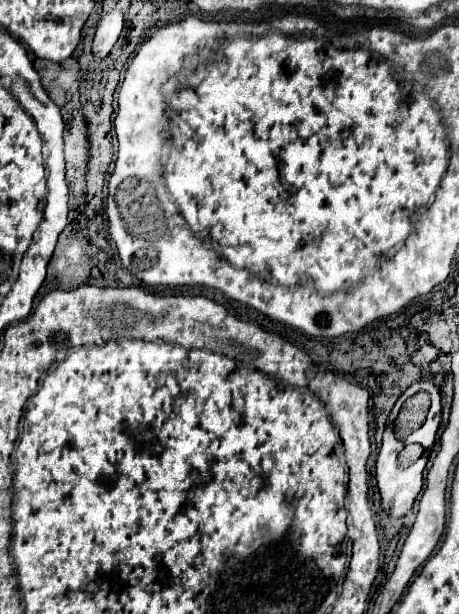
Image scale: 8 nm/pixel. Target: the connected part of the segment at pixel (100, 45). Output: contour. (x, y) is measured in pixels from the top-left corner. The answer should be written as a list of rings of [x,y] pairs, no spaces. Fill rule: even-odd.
[[[115,7],[109,13],[105,13],[99,21],[99,27],[97,27],[97,33],[93,39],[93,55],[99,59],[107,57],[111,47],[119,39],[121,29],[123,29],[123,11],[119,7]]]

